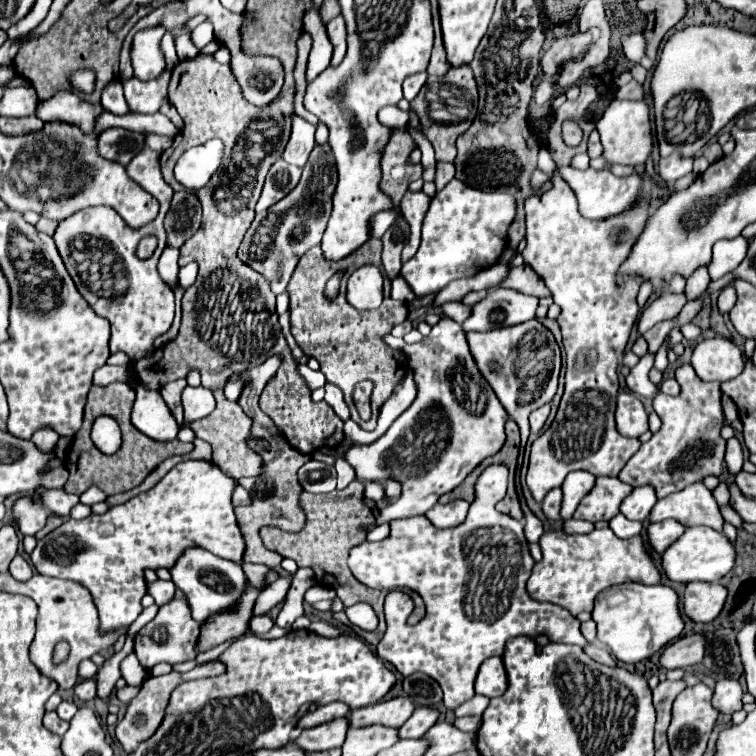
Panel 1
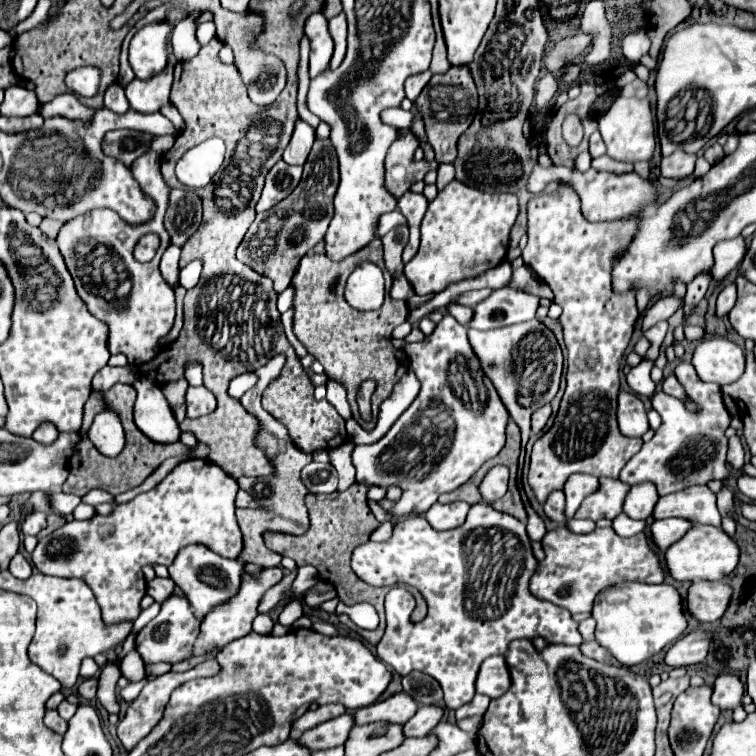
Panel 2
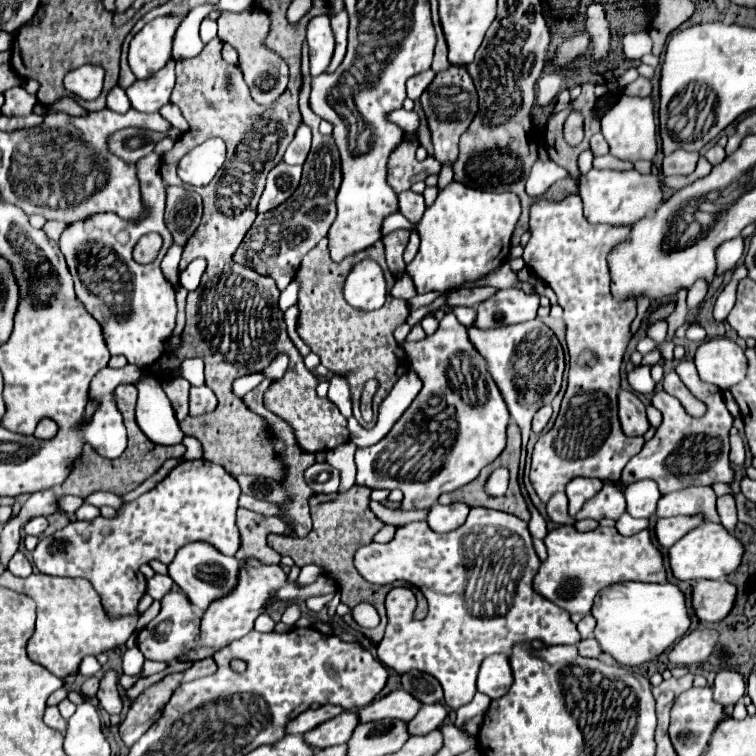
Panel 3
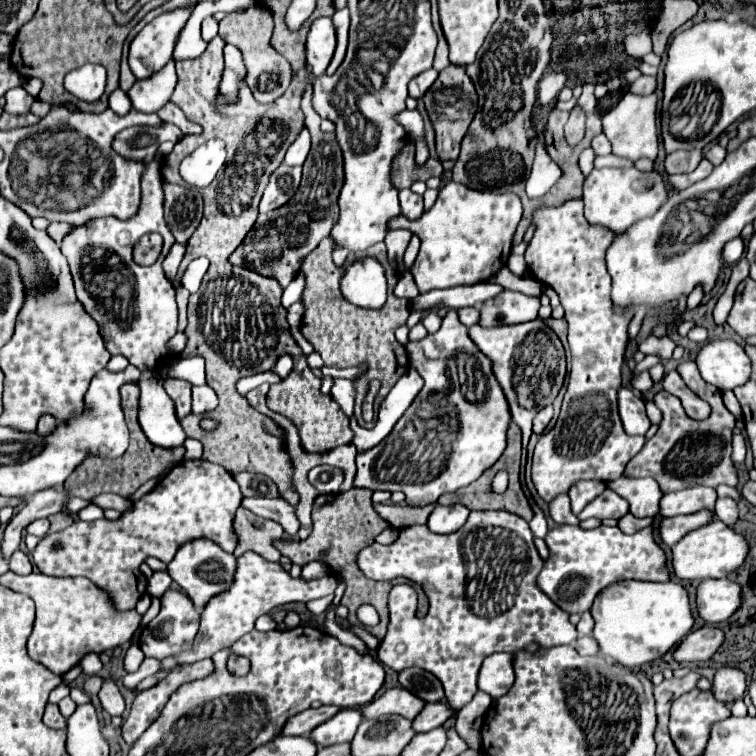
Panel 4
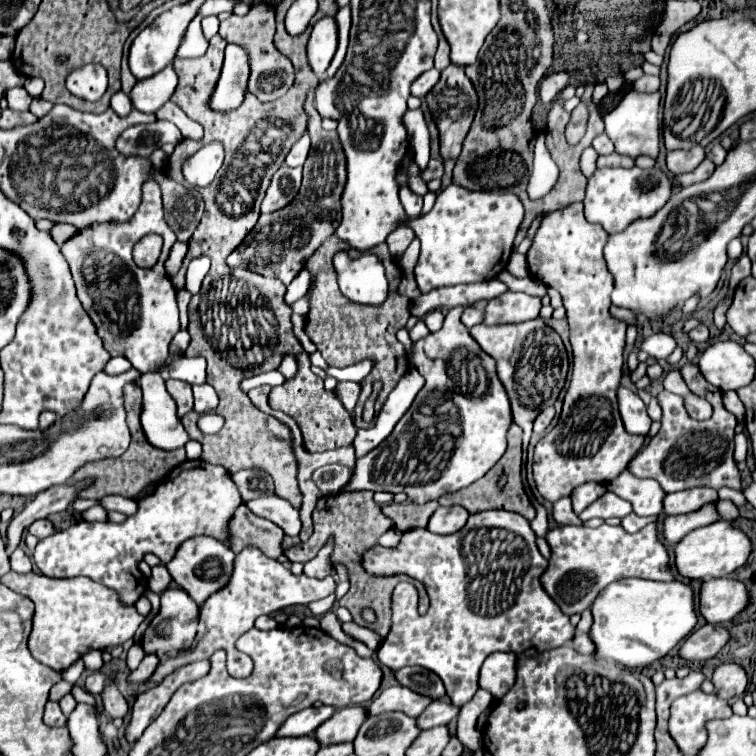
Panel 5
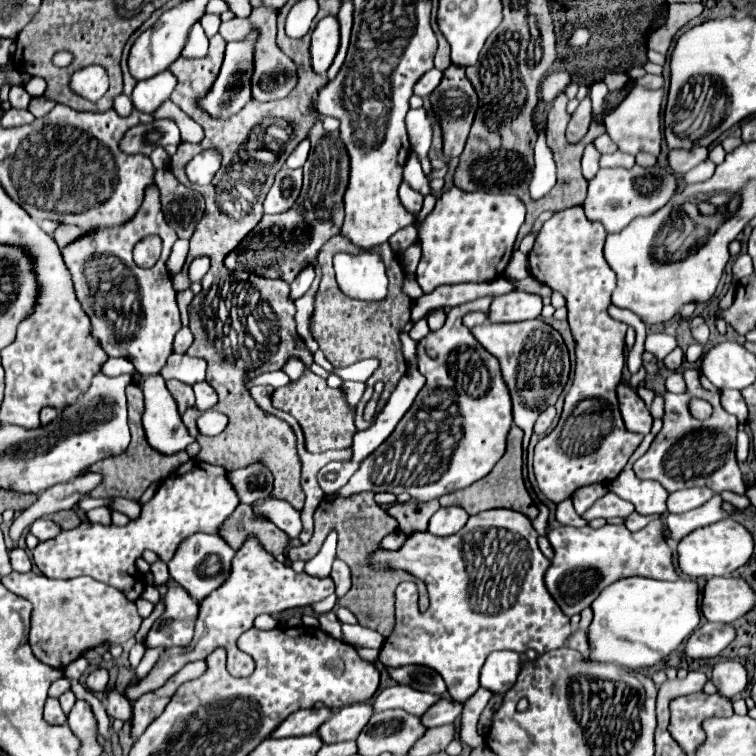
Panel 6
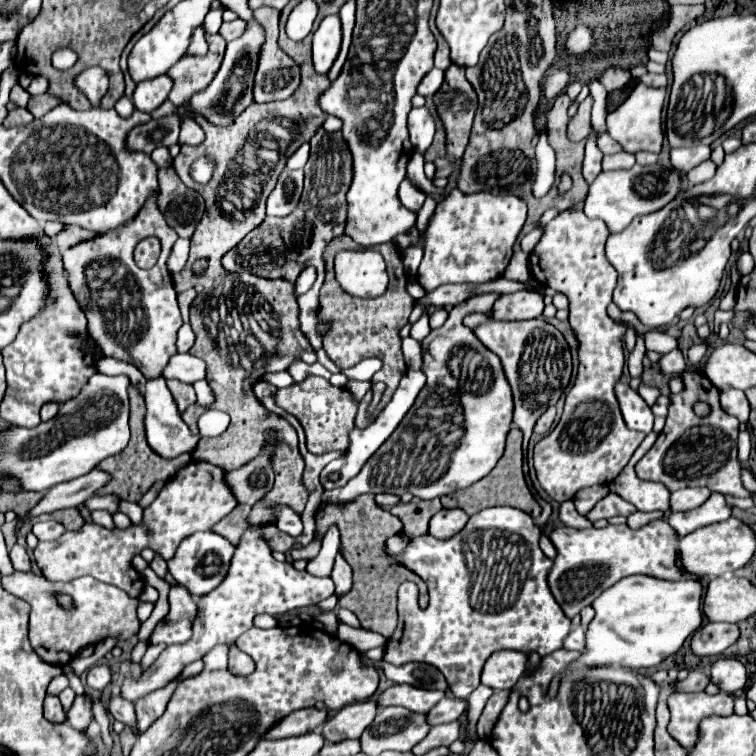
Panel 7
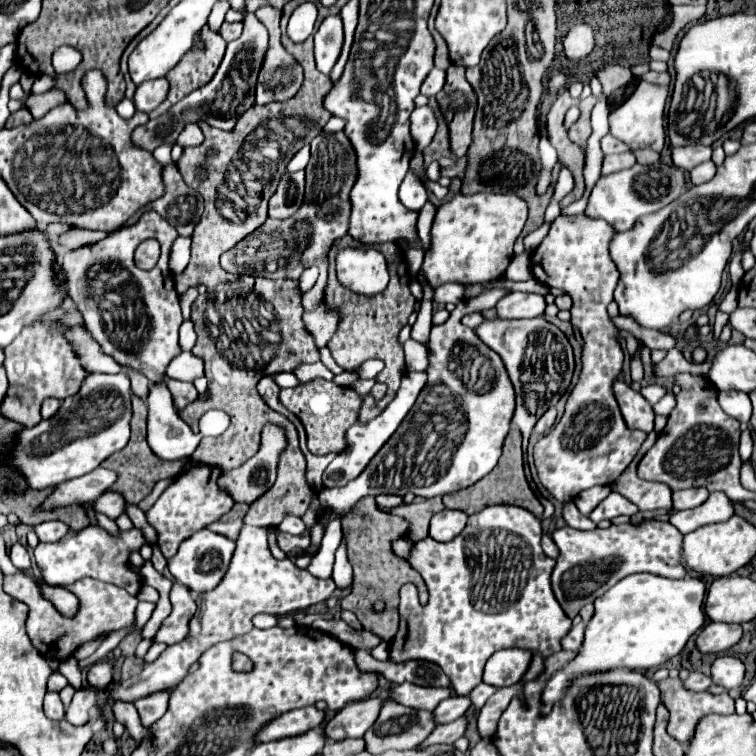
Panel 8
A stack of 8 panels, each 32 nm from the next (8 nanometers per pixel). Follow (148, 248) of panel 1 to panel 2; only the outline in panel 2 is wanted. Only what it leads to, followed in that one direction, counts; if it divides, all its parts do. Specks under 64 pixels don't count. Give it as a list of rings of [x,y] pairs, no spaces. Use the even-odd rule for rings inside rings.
[[[156,234],[143,236],[134,249],[134,257],[139,262],[149,262],[155,256],[160,245],[160,238]]]

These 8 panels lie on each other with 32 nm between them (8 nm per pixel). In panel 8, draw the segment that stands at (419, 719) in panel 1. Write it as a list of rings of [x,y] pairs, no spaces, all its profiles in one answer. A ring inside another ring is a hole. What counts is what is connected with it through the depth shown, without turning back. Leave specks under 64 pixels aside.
[[[448,696],[446,700],[442,700],[434,710],[432,710],[432,716],[434,716],[434,722],[436,724],[444,724],[444,722],[452,722],[460,716],[464,716],[470,708],[470,698],[466,696]]]

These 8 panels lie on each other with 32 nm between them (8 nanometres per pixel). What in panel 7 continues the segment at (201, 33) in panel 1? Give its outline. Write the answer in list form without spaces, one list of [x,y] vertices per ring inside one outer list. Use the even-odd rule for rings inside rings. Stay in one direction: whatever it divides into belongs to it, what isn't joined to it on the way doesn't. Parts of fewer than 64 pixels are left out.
[[[212,10],[212,12],[208,12],[206,14],[206,18],[204,18],[204,30],[208,32],[208,34],[216,34],[218,32],[218,28],[220,28],[220,24],[222,24],[222,12],[216,12],[216,10]]]

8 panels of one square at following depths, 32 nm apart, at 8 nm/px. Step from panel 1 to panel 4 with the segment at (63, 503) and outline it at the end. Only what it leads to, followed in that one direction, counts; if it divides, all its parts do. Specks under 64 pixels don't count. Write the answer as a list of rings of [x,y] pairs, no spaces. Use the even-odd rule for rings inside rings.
[[[68,496],[66,498],[66,502],[64,502],[64,508],[70,512],[70,516],[74,518],[76,516],[76,512],[80,510],[80,508],[84,508],[84,506],[88,506],[90,502],[88,500],[82,500],[82,498],[76,498],[76,496]]]

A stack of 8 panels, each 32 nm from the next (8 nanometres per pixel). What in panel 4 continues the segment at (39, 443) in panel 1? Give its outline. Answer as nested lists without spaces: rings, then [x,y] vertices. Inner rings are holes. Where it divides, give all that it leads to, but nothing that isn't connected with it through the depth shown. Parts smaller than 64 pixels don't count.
[[[42,416],[40,422],[38,422],[38,428],[36,428],[36,434],[38,436],[48,436],[56,430],[56,420],[52,416]]]

